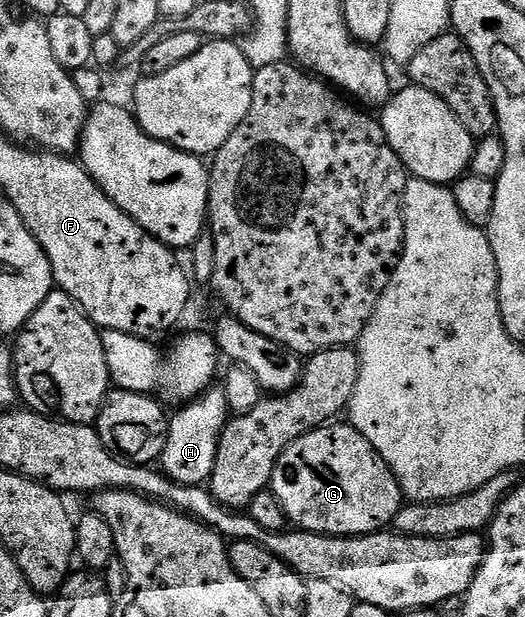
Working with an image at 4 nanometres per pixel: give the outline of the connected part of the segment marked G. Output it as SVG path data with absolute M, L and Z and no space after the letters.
M326 424L318 426L317 429L304 434L302 438L296 438L292 444L285 449L279 456L279 460L273 468L273 479L271 481L271 493L277 497L277 503L280 504L286 519L296 529L304 530L310 534L331 534L334 536L360 536L362 534L375 534L384 531L386 527L393 521L393 517L399 512L399 508L403 504L403 495L401 485L395 480L395 476L391 472L391 468L387 468L387 464L379 456L379 452L375 452L375 448L371 448L368 440L360 434L360 432L351 424L345 426L333 426L337 424Z

